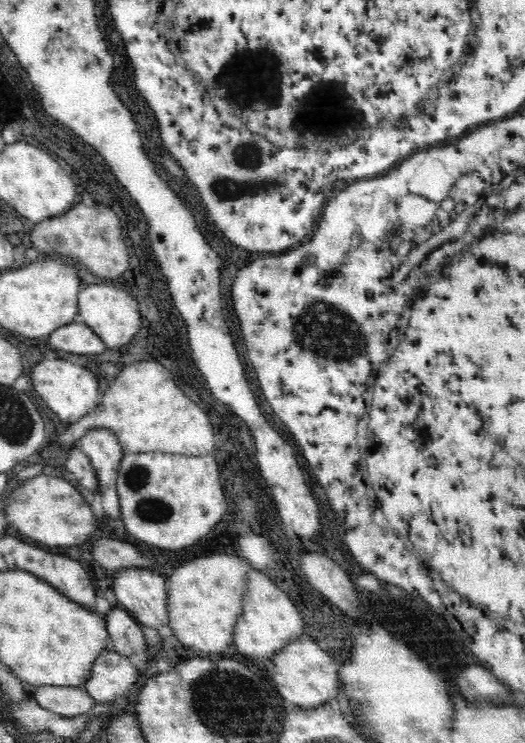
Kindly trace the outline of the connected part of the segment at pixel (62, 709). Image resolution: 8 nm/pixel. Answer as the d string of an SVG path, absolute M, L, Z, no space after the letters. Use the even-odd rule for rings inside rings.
M37 687L34 697L42 708L64 718L86 714L98 703L86 688L82 687Z

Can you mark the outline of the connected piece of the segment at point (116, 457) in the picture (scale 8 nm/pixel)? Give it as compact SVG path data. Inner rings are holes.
M93 426L85 428L78 442L90 461L98 479L105 518L120 519L118 476L125 456L122 441L116 429L112 427Z

